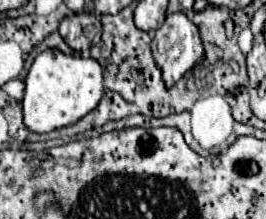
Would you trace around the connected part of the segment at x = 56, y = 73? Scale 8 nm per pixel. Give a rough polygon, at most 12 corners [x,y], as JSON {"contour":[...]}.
{"contour":[[39,53],[23,117],[35,133],[71,125],[103,95],[99,61]]}

